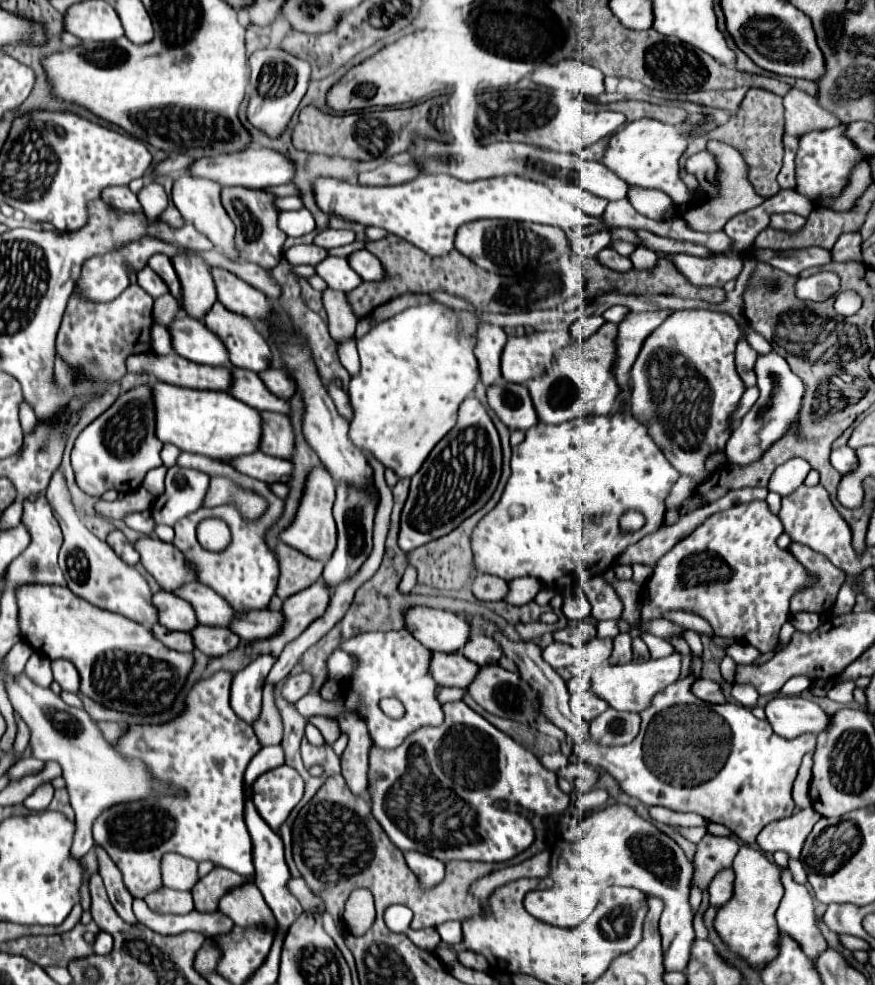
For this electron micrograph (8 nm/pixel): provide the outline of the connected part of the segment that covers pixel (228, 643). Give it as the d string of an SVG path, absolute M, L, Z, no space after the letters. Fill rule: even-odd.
M197 624L197 630L191 632L193 644L197 650L201 650L207 656L223 656L237 648L239 638L231 630L221 630L217 626L201 626Z

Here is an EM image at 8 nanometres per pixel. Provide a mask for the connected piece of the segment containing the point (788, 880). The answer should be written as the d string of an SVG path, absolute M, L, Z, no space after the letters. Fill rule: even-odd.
M789 869L781 872L781 882L785 896L777 908L779 930L797 940L801 950L805 950L805 954L809 954L809 960L815 964L817 954L821 954L821 950L827 950L827 942L821 930L815 926L813 898L805 886L793 880Z

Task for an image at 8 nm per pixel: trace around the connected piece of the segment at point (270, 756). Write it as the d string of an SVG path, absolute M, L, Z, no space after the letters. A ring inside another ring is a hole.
M279 744L277 746L263 746L259 750L259 754L247 766L247 772L245 772L247 786L251 786L257 780L257 776L261 776L263 772L273 770L273 768L283 766L283 764L285 764L285 754L283 754L283 748Z

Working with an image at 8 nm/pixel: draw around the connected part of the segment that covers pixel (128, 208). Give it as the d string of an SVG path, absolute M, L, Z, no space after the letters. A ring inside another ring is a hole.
M109 186L103 190L101 198L109 204L113 204L119 210L125 212L141 212L141 204L137 202L137 196L127 186Z

